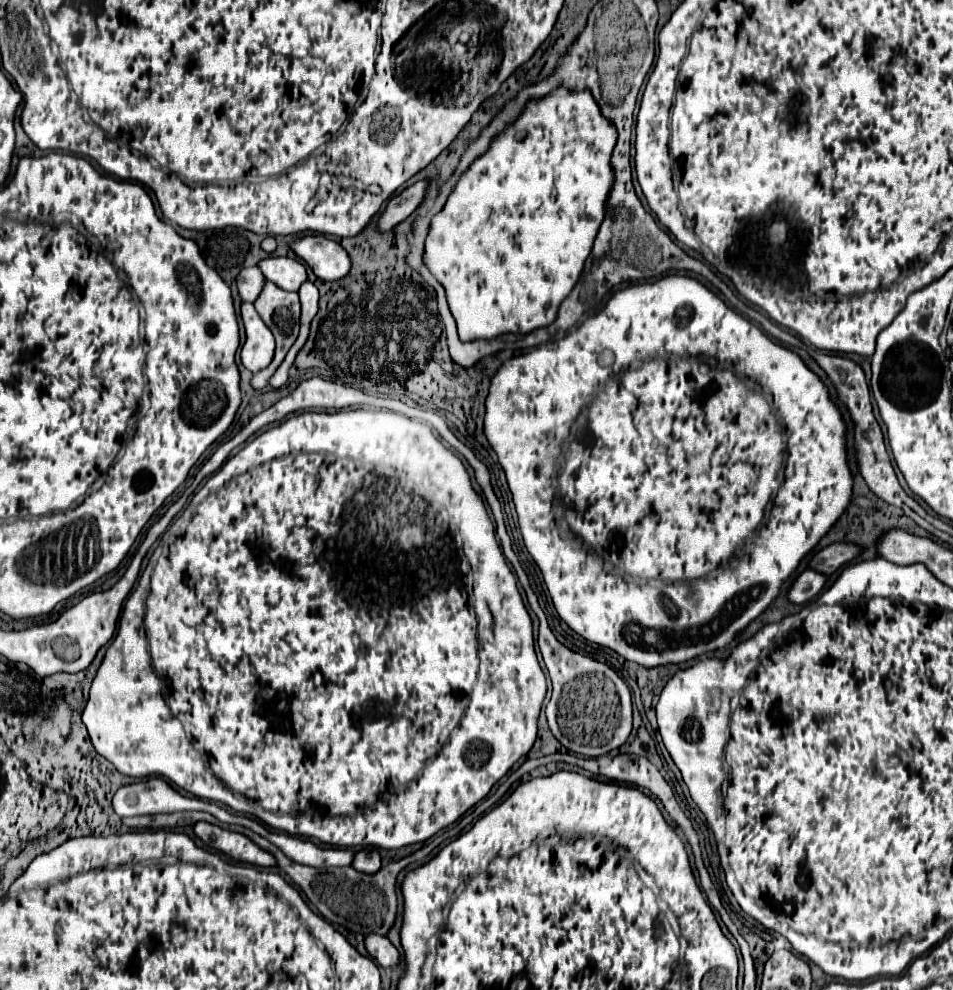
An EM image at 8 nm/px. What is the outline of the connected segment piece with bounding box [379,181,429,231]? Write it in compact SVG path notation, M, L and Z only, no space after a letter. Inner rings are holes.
M417 181L415 185L407 187L401 195L389 199L389 203L379 219L379 231L389 231L397 223L405 221L423 203L423 199L427 195L427 187L429 187L429 181Z

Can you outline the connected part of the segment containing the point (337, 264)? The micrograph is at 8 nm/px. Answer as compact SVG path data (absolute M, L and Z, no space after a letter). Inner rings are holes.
M323 235L303 237L293 243L293 251L313 269L313 273L323 281L337 281L351 269L351 259L347 251L333 239Z

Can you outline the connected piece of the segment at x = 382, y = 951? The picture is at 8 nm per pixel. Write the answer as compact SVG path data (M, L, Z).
M367 935L365 939L365 947L369 951L369 955L381 965L381 967L395 967L401 961L399 951L393 947L393 943L387 937L379 937L379 935Z

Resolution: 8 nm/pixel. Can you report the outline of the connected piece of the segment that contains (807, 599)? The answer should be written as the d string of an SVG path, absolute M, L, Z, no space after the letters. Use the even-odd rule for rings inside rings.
M807 569L807 571L803 571L795 579L795 583L793 583L793 587L791 587L791 591L789 591L787 597L789 597L791 603L807 605L807 603L811 603L823 591L825 583L827 583L827 577L823 573Z

